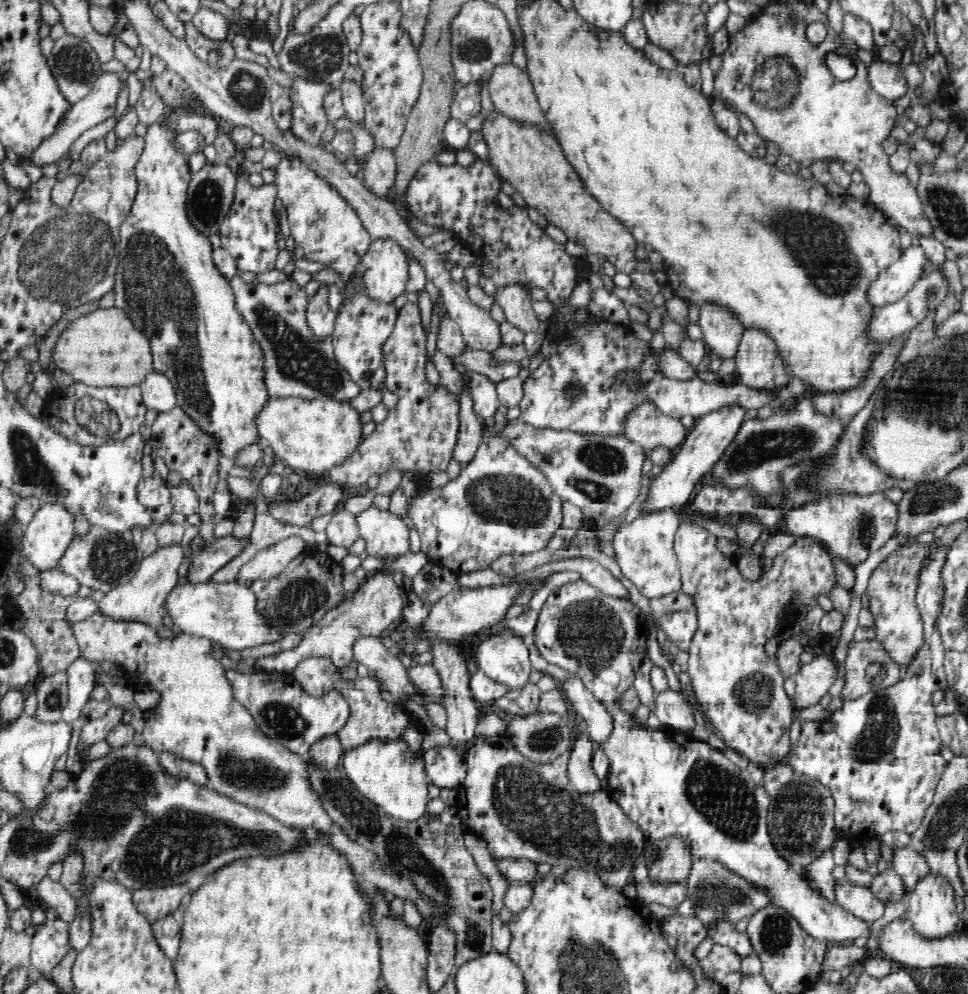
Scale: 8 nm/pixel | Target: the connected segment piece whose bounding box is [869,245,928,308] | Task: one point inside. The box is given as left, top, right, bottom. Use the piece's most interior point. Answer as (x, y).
(892, 284)

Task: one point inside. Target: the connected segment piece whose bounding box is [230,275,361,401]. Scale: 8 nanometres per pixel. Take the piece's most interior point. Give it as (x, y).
(297, 364)

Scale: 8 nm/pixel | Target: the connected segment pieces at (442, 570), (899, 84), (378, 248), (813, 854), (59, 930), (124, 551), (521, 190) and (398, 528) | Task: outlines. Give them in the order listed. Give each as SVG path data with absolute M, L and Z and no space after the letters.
M428 562L412 577L412 589L418 599L433 605L454 589L457 578L458 575L448 568Z
M890 60L873 61L867 67L867 71L871 88L890 102L903 97L909 89L903 69L898 63Z
M382 238L373 240L362 256L360 270L364 271L364 281L369 287L369 293L377 298L378 301L394 301L405 291L406 282L408 282L408 260L410 255L405 247L397 240Z
M768 772L766 778L763 778L763 787L772 798L772 804L769 806L769 814L767 817L767 827L769 835L778 852L784 860L798 868L806 868L813 860L816 860L826 850L831 850L832 844L838 838L836 833L836 825L834 818L835 800L830 792L818 782L808 781L810 788L804 787L798 782L794 782L794 774L790 774L790 782L778 782L778 780L768 780Z
M59 917L46 920L37 927L31 942L31 966L47 977L70 948L69 924Z
M91 526L86 535L75 534L61 559L59 570L76 578L81 586L106 594L131 582L144 558L143 552L132 541L131 532L108 532L99 526Z
M498 110L494 113L486 113L484 122L485 128L484 140L488 144L489 154L488 162L498 170L499 177L502 182L509 182L525 200L526 207L536 208L546 219L550 225L560 228L567 237L567 240L573 240L582 244L589 254L600 254L606 256L608 262L615 265L616 274L612 276L614 286L620 288L630 288L633 282L630 278L630 272L636 270L636 246L638 242L612 214L604 210L598 199L584 186L584 181L578 176L578 173L572 167L562 151L562 146L554 137L547 136L539 128L533 125L519 125L515 121L511 121L504 115L500 115Z
M370 507L356 515L356 522L360 537L366 541L366 550L372 557L394 557L399 559L410 554L410 529L409 522L390 511L380 511L377 507Z

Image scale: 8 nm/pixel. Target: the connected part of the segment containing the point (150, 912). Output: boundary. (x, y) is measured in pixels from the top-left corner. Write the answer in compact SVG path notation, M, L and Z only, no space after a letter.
M188 883L154 890L135 890L134 905L152 924L157 920L168 918L171 912L180 906L188 890L190 890Z

